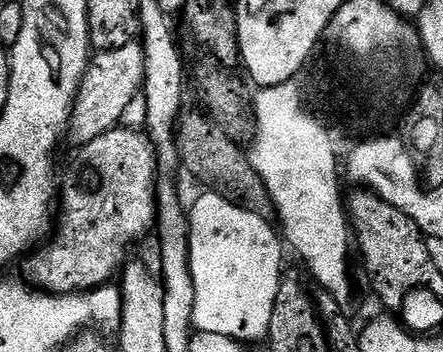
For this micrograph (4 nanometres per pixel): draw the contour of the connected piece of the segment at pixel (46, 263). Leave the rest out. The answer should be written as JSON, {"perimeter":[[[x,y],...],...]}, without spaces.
{"perimeter":[[[119,126],[110,132],[100,134],[100,138],[96,138],[92,142],[81,145],[78,151],[78,164],[82,168],[90,168],[90,176],[86,172],[74,172],[66,180],[66,185],[61,185],[60,188],[60,208],[62,204],[62,213],[57,213],[56,216],[56,231],[53,233],[52,239],[49,242],[43,243],[37,250],[31,251],[29,255],[21,261],[20,267],[22,272],[26,275],[25,283],[34,290],[41,290],[43,293],[50,293],[53,296],[66,296],[74,293],[91,292],[102,285],[109,285],[121,273],[122,269],[128,263],[126,255],[130,252],[130,247],[133,244],[138,244],[146,235],[153,233],[156,228],[156,221],[158,219],[158,198],[155,192],[160,183],[160,167],[158,165],[157,154],[154,152],[153,142],[147,136],[145,131],[137,132],[134,128],[126,128],[127,126]]]}

